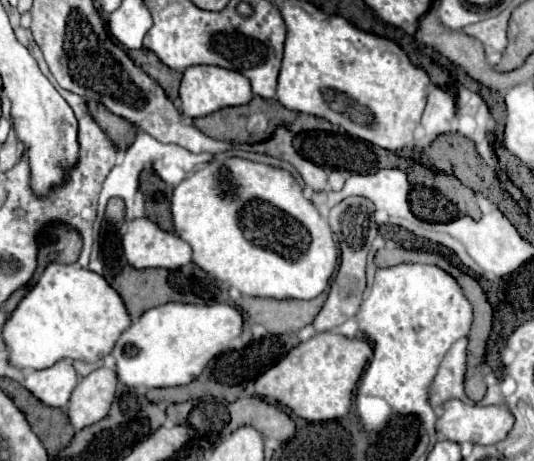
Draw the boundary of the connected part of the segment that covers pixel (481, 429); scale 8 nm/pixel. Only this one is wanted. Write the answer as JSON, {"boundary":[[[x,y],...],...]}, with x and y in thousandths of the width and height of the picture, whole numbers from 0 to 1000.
{"boundary":[[[839,870],[831,879],[831,896],[824,900],[820,918],[816,918],[816,935],[843,957],[854,961],[888,961],[888,965],[925,965],[940,952],[948,952],[948,944],[955,939],[955,931],[963,926],[963,900],[951,883],[944,879],[895,879],[895,874],[865,874],[865,870]]]}

